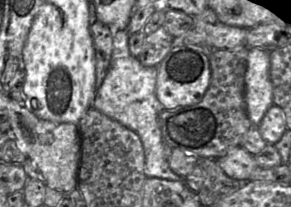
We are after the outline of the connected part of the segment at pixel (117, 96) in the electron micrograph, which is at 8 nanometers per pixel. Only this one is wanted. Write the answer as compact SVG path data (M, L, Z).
M118 30L113 35L113 51L108 72L97 89L93 107L138 134L144 150L147 177L184 181L169 167L164 154L164 140L159 123L159 115L164 109L156 95L157 67L146 67L129 50L129 36L126 30Z

